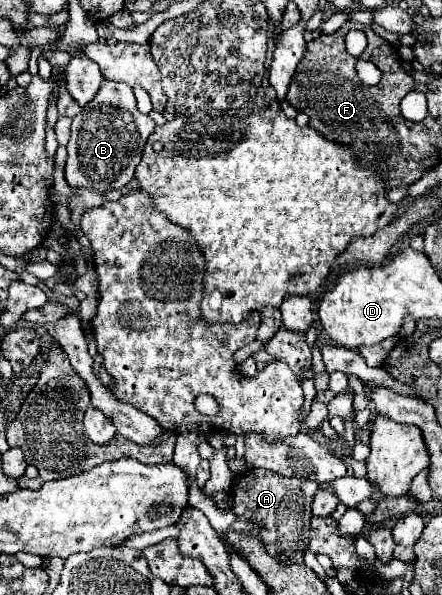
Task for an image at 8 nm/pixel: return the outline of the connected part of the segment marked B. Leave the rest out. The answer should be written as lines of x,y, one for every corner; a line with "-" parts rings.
105,79
93,101
73,119
71,139
67,143
67,183
71,187
87,187
97,191
125,187
135,175
145,141
153,129
155,123
137,109
133,89
119,81

